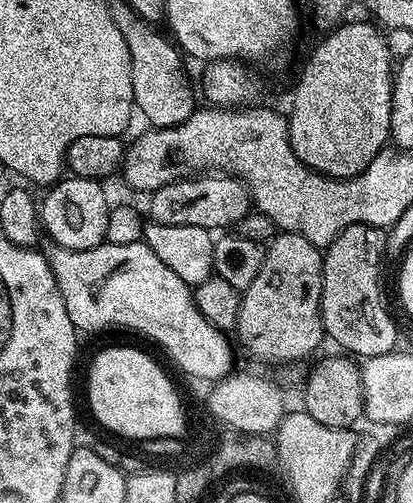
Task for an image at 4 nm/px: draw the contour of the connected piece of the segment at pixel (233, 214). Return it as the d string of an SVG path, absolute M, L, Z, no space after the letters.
M195 174L185 180L177 180L171 184L165 184L162 188L149 193L150 216L155 224L164 226L200 226L211 230L230 230L244 219L252 211L252 201L246 185L241 180L225 174Z

